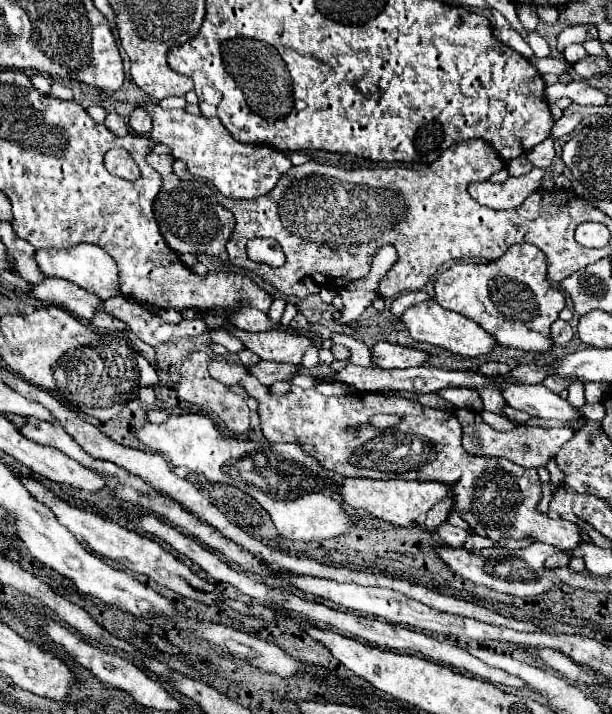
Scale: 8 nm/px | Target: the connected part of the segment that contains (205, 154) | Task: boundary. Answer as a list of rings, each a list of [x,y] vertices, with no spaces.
[[[157,103],[141,105],[153,117],[151,139],[155,143],[165,143],[171,149],[171,157],[181,159],[189,173],[207,179],[217,191],[229,199],[253,199],[269,193],[277,181],[293,167],[285,151],[275,149],[267,143],[241,145],[235,137],[221,125],[219,117],[189,115],[185,109],[163,109]]]

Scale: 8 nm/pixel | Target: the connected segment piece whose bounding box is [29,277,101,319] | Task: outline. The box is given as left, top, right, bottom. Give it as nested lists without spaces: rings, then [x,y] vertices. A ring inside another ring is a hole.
[[[45,277],[41,285],[31,285],[29,297],[33,297],[35,301],[41,301],[43,305],[63,307],[81,319],[91,319],[93,311],[101,303],[99,297],[83,291],[81,287],[65,279],[51,279],[51,277]]]

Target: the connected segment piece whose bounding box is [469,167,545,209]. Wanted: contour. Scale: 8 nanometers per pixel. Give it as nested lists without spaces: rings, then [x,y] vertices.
[[[533,169],[527,175],[521,177],[509,177],[505,183],[497,185],[491,181],[479,181],[479,183],[471,183],[469,185],[469,195],[485,205],[485,207],[493,207],[493,209],[515,209],[519,207],[525,197],[537,189],[541,189],[541,179],[543,179],[543,169]]]

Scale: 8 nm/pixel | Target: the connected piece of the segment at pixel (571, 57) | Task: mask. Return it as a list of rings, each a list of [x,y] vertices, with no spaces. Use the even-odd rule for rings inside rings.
[[[569,45],[569,47],[565,49],[565,53],[563,53],[563,59],[569,61],[571,65],[577,63],[579,59],[583,59],[583,57],[587,57],[587,51],[585,51],[581,45]]]

